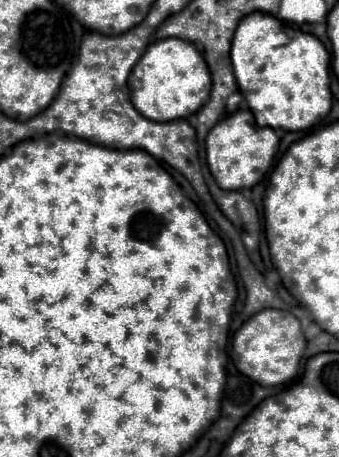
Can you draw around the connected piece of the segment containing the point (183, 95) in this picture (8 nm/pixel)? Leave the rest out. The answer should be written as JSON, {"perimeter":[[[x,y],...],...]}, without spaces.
{"perimeter":[[[168,37],[150,45],[128,77],[132,105],[152,121],[186,119],[208,101],[210,87],[212,79],[204,57],[190,41],[178,37]]]}

